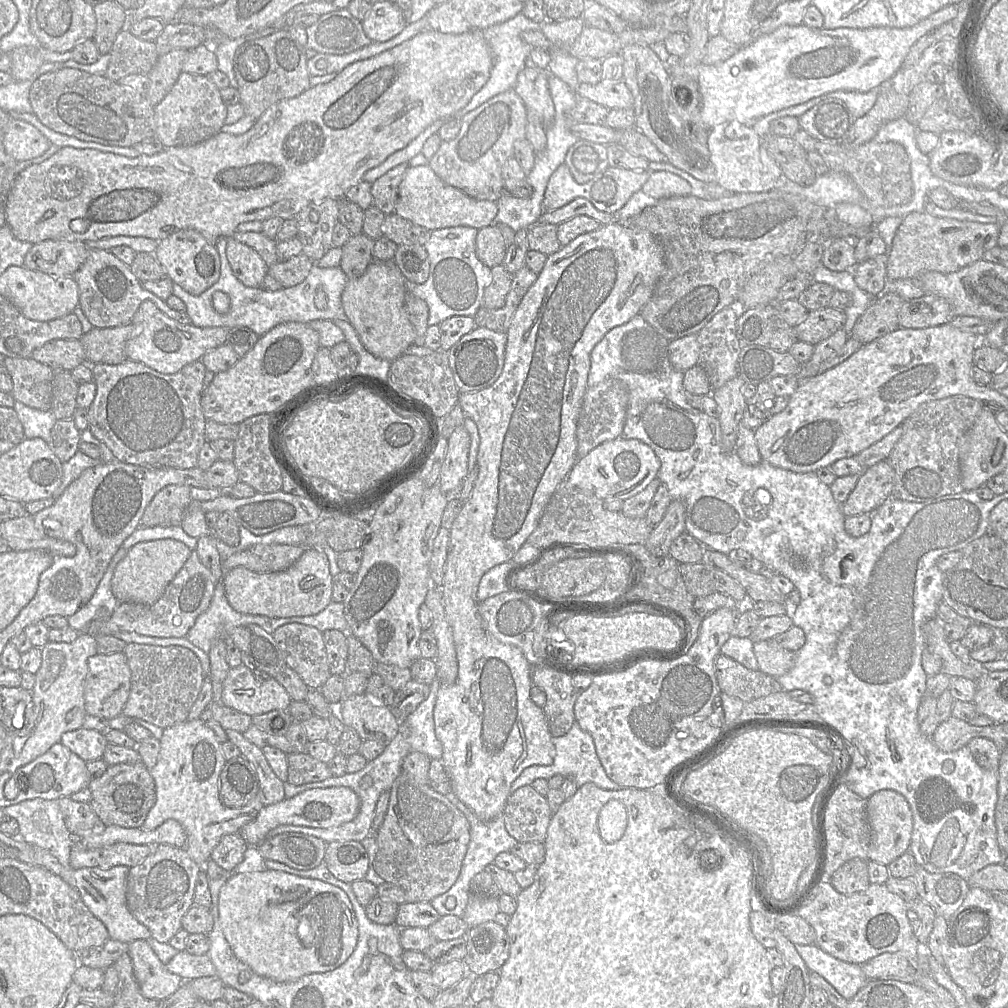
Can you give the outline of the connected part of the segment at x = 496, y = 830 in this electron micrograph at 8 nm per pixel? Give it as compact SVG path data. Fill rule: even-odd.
M453 792L445 796L468 819L470 823L470 840L468 849L462 862L460 874L456 882L447 892L432 899L430 904L435 908L441 917L446 915L462 917L465 913L465 909L469 900L470 882L472 878L477 873L483 871L488 864L493 863L499 853L509 852L518 843L518 841L506 830L503 814L498 815L496 818L490 821L483 821L479 819L474 812L468 808ZM449 896L454 896L456 898L456 906L453 909L447 909L445 907L445 901Z

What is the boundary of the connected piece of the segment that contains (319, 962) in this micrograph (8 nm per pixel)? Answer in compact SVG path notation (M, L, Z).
M279 870L239 873L220 889L219 923L238 960L275 982L331 971L352 954L358 922L352 903L339 887Z

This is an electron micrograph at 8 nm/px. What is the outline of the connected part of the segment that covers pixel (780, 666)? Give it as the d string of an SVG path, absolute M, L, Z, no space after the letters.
M773 640L754 643L753 651L759 670L775 678L787 673L795 663L795 652L780 647Z

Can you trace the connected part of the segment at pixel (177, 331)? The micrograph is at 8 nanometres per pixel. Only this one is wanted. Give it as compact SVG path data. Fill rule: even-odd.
M150 301L142 302L131 324L134 327L134 336L126 343L127 358L163 374L174 374L184 366L201 360L204 354L224 344L229 332L226 327L181 324L166 316Z

